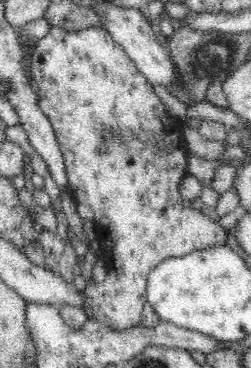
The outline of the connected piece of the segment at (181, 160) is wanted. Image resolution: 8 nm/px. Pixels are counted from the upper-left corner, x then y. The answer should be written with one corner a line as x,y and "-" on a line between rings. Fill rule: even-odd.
52,26
50,33
43,39
38,40
38,47
36,47
36,51
34,51
31,59
31,75
33,75
37,85
39,85
39,109
48,117
54,130
54,136
56,136
56,142
58,142
58,148
62,152
62,156
64,156
66,180
68,180
67,189
73,193
78,203
81,202
92,209
95,217
96,237
100,243
98,254
102,256
102,259
109,266
109,274
106,278
98,284
88,284
89,290
85,291
86,297
89,297
91,303
93,317
102,325
112,328
114,331
121,332
122,330
136,327
140,324
145,306
148,273
165,259
190,255
194,251
204,251
204,249
210,249
210,247
226,246
228,231
222,228
210,215
198,215
184,208
184,200
178,190
182,179
189,175
187,171
186,147
181,140
183,124
172,117
172,115
169,115
160,97
154,94
152,84
139,72
139,69
128,57
128,54
112,40
112,37
104,29
90,27
74,32
73,30
64,30
63,28

